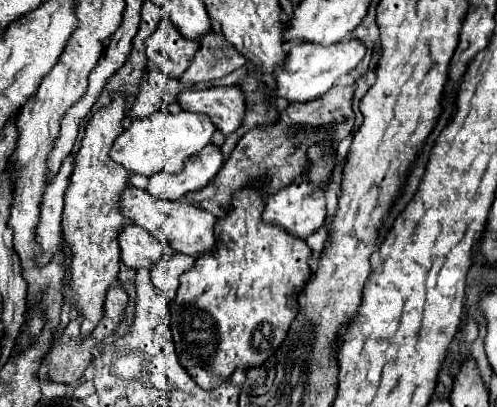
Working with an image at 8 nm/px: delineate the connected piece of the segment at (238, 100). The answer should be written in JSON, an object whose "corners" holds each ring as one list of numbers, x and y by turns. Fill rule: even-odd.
{"corners":[[237,85,185,91,179,95,179,105,185,111,209,115,223,135,231,135,239,129,247,109,245,93]]}

